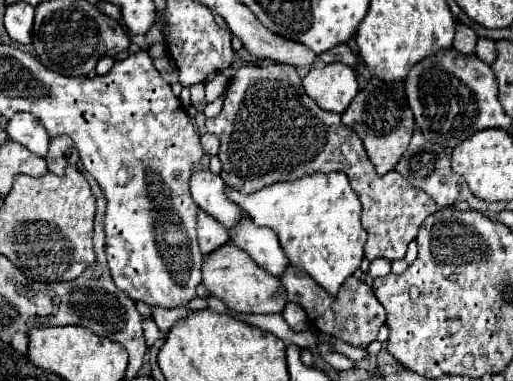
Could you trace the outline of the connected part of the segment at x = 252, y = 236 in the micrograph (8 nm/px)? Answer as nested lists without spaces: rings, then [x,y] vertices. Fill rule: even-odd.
[[[244,218],[244,228],[240,228],[240,236],[236,236],[236,240],[232,240],[230,236],[230,242],[248,252],[252,260],[270,276],[280,278],[290,264],[280,242],[276,240],[276,234],[270,228],[254,226],[252,220]]]

